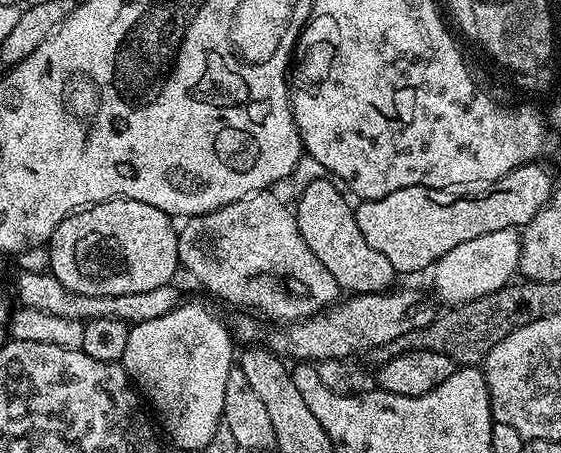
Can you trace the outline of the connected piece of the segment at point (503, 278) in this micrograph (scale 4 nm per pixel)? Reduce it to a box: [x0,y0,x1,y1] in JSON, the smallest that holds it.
[431,229,521,307]

